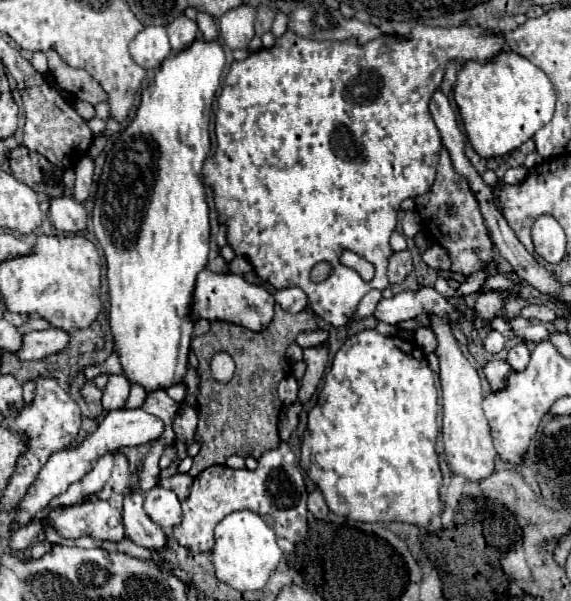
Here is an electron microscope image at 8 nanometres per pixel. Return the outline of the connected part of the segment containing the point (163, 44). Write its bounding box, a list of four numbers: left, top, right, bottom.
[129,26,171,68]

